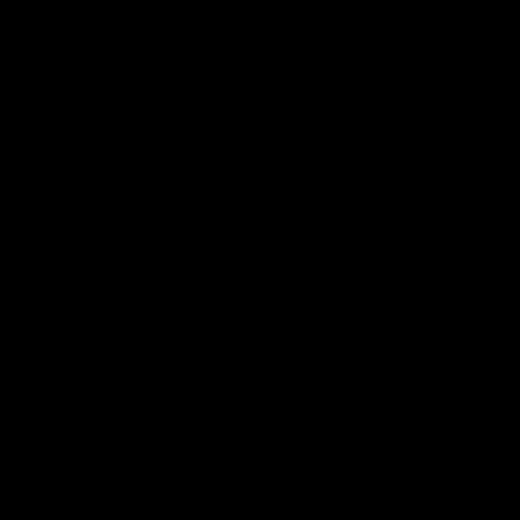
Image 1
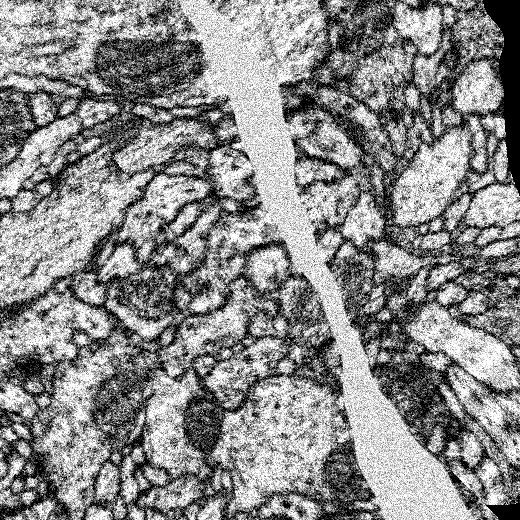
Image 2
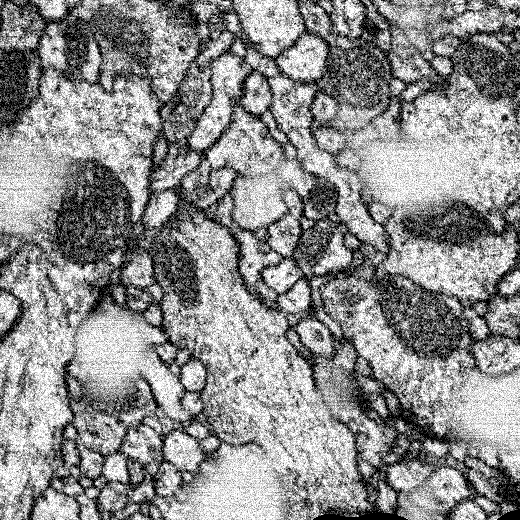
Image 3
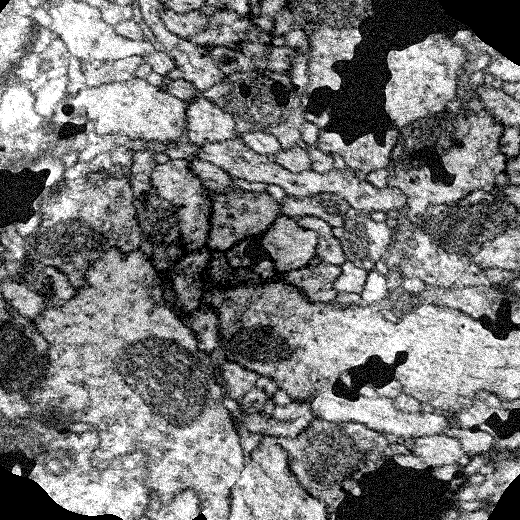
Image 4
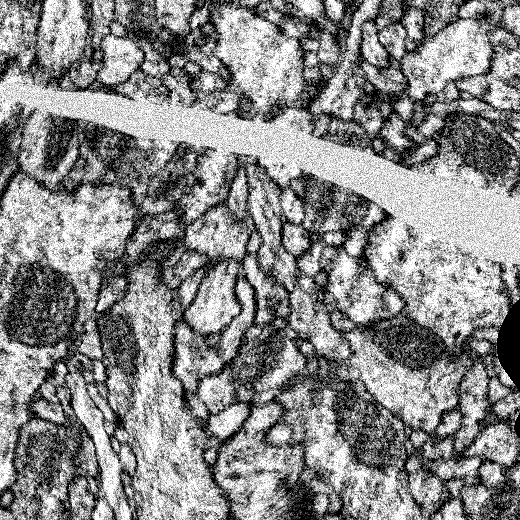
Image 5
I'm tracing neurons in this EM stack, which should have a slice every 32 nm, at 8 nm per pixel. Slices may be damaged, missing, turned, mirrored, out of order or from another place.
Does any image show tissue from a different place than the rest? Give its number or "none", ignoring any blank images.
none

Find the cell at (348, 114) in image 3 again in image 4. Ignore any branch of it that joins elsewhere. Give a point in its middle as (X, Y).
(257, 100)

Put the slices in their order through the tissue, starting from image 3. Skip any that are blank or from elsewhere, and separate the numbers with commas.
3, 4, 5, 2

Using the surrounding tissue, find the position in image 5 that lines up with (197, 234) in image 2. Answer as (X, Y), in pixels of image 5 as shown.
(261, 285)

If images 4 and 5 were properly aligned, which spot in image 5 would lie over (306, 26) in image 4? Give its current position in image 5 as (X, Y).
(448, 145)

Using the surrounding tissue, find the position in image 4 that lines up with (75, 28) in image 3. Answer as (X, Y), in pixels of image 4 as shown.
(26, 273)

